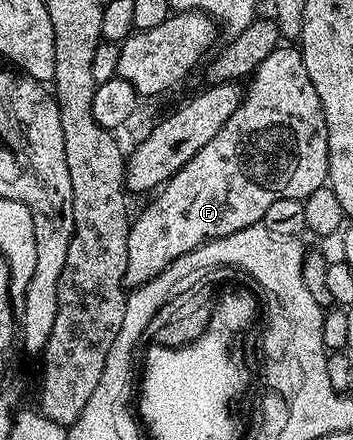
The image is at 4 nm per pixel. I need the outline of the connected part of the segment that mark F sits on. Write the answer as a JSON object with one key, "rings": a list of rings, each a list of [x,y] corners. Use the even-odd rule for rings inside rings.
{"rings":[[[282,45],[273,50],[271,57],[266,57],[263,63],[259,65],[259,69],[255,69],[253,74],[249,76],[247,90],[244,92],[239,109],[235,109],[235,113],[231,113],[231,117],[227,117],[227,123],[223,125],[223,129],[219,129],[219,133],[215,133],[215,137],[211,137],[211,141],[207,141],[207,145],[203,145],[203,149],[199,149],[199,153],[195,153],[195,157],[191,157],[191,161],[187,161],[187,165],[183,165],[183,169],[179,169],[179,173],[175,173],[165,182],[165,186],[150,198],[154,199],[138,215],[136,212],[135,218],[130,222],[129,236],[127,237],[126,288],[141,287],[147,281],[154,279],[163,269],[167,269],[167,265],[171,265],[171,261],[191,253],[202,243],[210,243],[213,239],[227,237],[239,229],[258,226],[264,220],[269,206],[275,201],[279,201],[279,197],[308,199],[311,193],[315,193],[315,189],[326,186],[328,177],[327,125],[323,117],[319,93],[315,93],[315,85],[311,85],[311,77],[307,77],[307,65],[303,65],[300,50],[293,45]]]}

